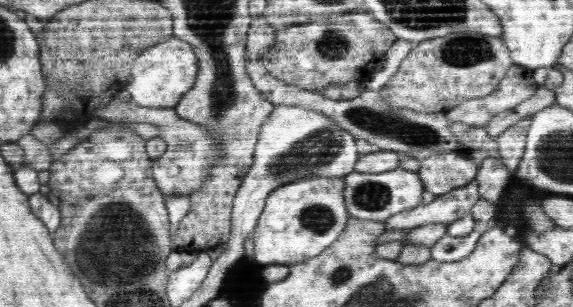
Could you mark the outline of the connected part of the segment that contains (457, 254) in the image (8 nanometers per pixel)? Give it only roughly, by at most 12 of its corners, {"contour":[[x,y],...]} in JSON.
{"contour":[[482,234],[443,235],[430,248],[433,260],[466,259]]}

